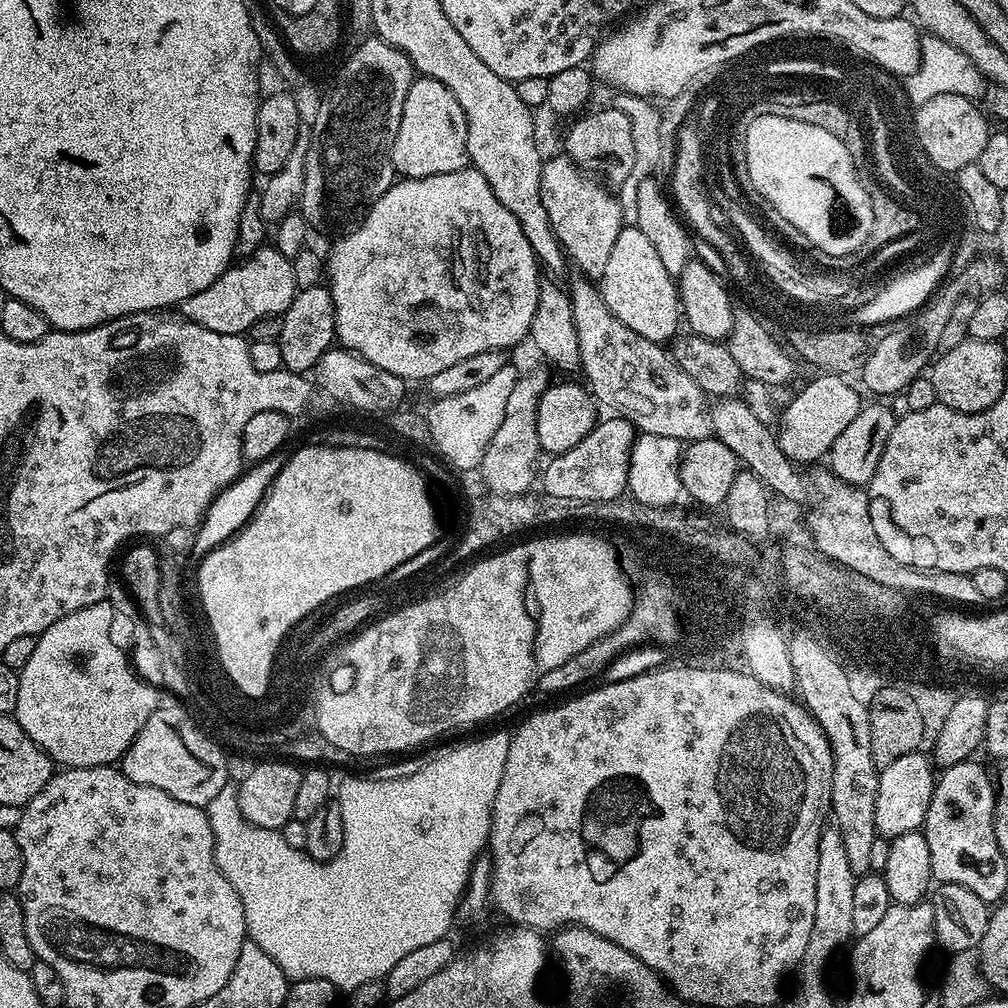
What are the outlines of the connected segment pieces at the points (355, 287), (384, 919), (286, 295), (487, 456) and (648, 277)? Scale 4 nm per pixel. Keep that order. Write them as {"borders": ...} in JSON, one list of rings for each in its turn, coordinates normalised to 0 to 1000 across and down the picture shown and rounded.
{"borders":[[[[462,165],[446,173],[431,173],[410,179],[394,178],[385,186],[383,192],[379,192],[379,196],[369,201],[356,221],[345,229],[342,229],[342,234],[330,244],[329,251],[324,251],[323,285],[328,290],[331,300],[333,337],[345,348],[363,355],[363,359],[371,359],[371,363],[387,367],[387,371],[395,371],[403,379],[423,379],[431,371],[446,367],[446,363],[450,363],[450,359],[458,359],[458,355],[470,355],[470,351],[479,349],[505,347],[504,345],[510,344],[516,336],[524,333],[526,323],[530,319],[530,308],[534,304],[538,266],[526,240],[522,240],[522,232],[518,232],[518,224],[514,224],[514,216],[510,216],[510,212],[506,212],[506,208],[502,208],[502,204],[498,204],[494,196],[490,196],[486,181],[478,177],[474,168]]],[[[502,725],[488,726],[485,730],[476,730],[473,734],[464,734],[461,738],[452,738],[441,746],[434,748],[430,754],[422,756],[418,762],[410,764],[406,770],[393,770],[390,774],[364,774],[361,770],[345,770],[335,778],[335,797],[339,804],[339,843],[322,857],[308,851],[303,844],[289,842],[281,834],[281,829],[273,821],[257,821],[244,815],[238,810],[234,799],[234,782],[227,780],[216,784],[213,792],[208,792],[205,800],[208,823],[214,829],[214,858],[220,863],[224,875],[232,879],[236,891],[240,895],[240,903],[244,907],[246,933],[260,938],[272,954],[280,962],[287,973],[293,974],[304,970],[319,970],[327,974],[335,982],[348,982],[360,976],[371,976],[380,973],[391,957],[402,946],[415,942],[427,935],[435,935],[445,928],[444,920],[454,909],[456,891],[460,888],[460,880],[464,878],[466,863],[470,855],[477,852],[484,836],[484,824],[488,821],[488,801],[494,788],[494,780],[498,776],[498,764],[502,764],[502,747],[506,745],[507,729]]],[[[263,244],[252,253],[231,261],[216,277],[208,280],[204,288],[196,288],[196,292],[185,296],[177,304],[177,310],[182,316],[212,327],[212,331],[236,333],[245,330],[246,325],[260,315],[281,313],[295,289],[289,257],[273,244]]],[[[528,369],[525,373],[517,372],[510,387],[506,387],[502,411],[498,411],[498,423],[490,427],[490,435],[486,435],[474,461],[480,483],[485,489],[512,493],[523,489],[531,476],[533,479],[534,461],[538,456],[534,438],[534,399],[545,380],[545,374],[540,374],[536,369]]],[[[621,224],[615,229],[609,248],[605,248],[605,256],[601,259],[601,268],[595,273],[593,285],[609,315],[613,315],[613,319],[621,319],[629,331],[637,331],[637,335],[654,342],[672,332],[671,324],[677,321],[672,279],[661,272],[661,264],[657,264],[649,243],[635,226]]]]}

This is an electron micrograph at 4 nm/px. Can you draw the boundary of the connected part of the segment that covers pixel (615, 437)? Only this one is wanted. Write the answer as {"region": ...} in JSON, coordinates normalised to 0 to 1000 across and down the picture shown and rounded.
{"region":[[[607,411],[604,417],[596,416],[591,424],[569,442],[561,448],[551,449],[544,461],[538,464],[538,488],[549,494],[573,495],[576,498],[595,499],[616,495],[623,488],[623,459],[627,449],[627,439],[632,428],[624,417]]]}

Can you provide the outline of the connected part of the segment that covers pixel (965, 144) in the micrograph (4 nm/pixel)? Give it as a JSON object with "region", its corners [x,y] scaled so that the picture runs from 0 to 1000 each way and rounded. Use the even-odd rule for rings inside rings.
{"region":[[[931,93],[931,97],[923,97],[923,101],[908,108],[907,118],[911,147],[921,155],[926,165],[939,173],[947,173],[954,169],[954,165],[966,163],[970,153],[974,153],[974,145],[978,145],[982,130],[981,116],[974,110],[973,104],[950,93]]]}

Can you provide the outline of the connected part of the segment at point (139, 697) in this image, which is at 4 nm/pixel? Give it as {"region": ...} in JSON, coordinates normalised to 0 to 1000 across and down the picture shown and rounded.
{"region":[[[104,593],[93,601],[65,609],[65,613],[58,613],[54,621],[36,632],[30,657],[19,664],[15,712],[29,732],[53,756],[63,762],[92,762],[102,758],[111,760],[122,754],[133,732],[137,732],[137,724],[145,720],[145,712],[149,712],[149,708],[153,708],[153,704],[161,698],[161,687],[143,683],[143,679],[139,679],[139,675],[127,667],[123,651],[119,651],[119,647],[111,643],[111,635],[107,635],[107,602],[111,598],[110,594]]]}

